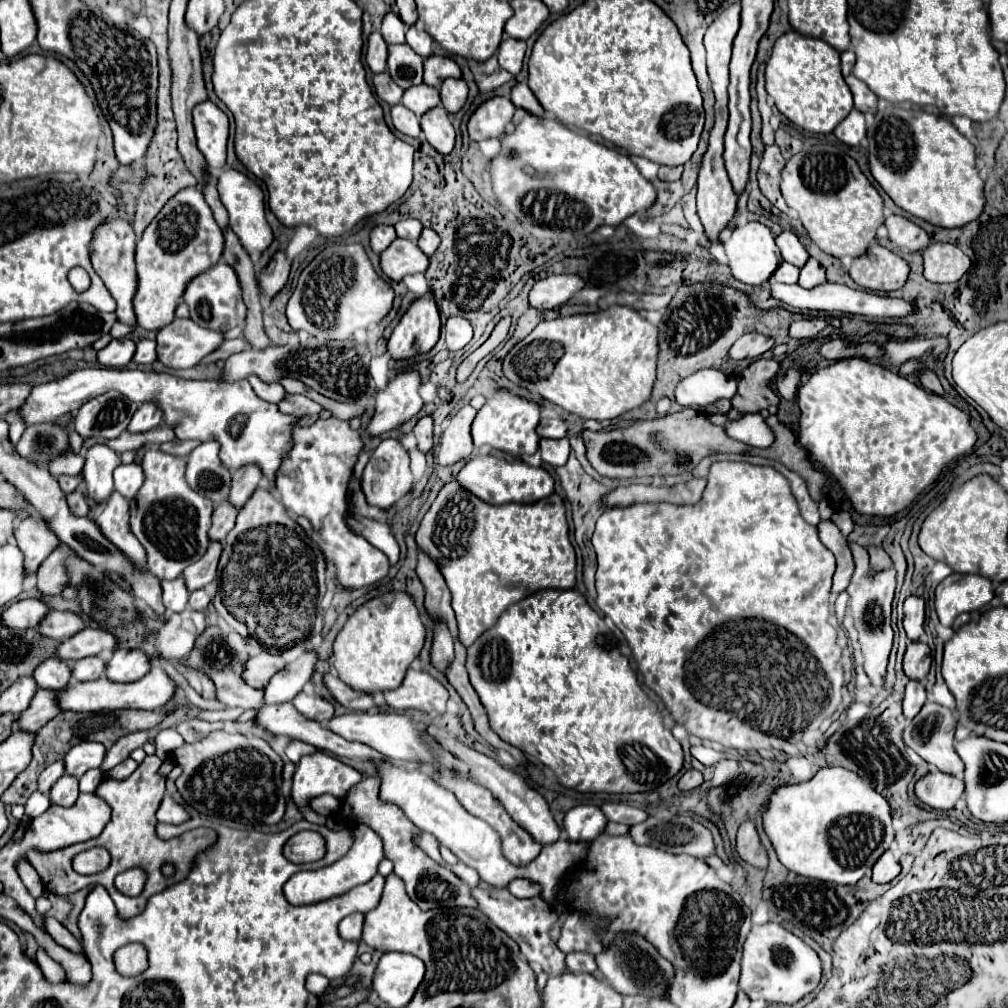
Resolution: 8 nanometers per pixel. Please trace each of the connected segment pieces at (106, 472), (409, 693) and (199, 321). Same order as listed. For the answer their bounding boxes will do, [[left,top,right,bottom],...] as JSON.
[[84,445,120,505],[384,669,448,713],[182,261,246,331]]

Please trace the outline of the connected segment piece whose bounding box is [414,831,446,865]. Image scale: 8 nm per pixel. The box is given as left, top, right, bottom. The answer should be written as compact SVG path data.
M418 833L418 835L414 835L414 843L430 857L430 859L434 859L436 863L442 863L442 865L446 865L444 861L442 861L442 857L440 857L440 853L438 853L438 841L436 841L436 837L434 835L430 835L430 833Z

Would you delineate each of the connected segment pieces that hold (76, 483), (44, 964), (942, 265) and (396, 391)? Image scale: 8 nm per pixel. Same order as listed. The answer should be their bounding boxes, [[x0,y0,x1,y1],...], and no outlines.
[[58,475,82,493],[36,949,66,983],[924,243,972,283],[368,371,422,437]]

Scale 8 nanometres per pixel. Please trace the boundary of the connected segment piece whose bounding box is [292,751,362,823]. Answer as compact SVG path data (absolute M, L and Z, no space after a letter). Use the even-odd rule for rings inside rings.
M316 751L314 755L306 755L306 757L300 759L300 763L298 763L298 767L296 767L296 773L294 773L294 777L292 777L292 799L294 799L296 807L300 809L300 813L304 815L306 821L324 823L322 817L312 811L310 801L312 801L314 797L324 795L324 793L334 795L336 799L346 799L348 791L350 791L354 785L358 785L360 781L362 781L362 775L360 775L356 769L352 769L350 765L344 765L342 761L330 757L330 755L322 753L322 751Z

